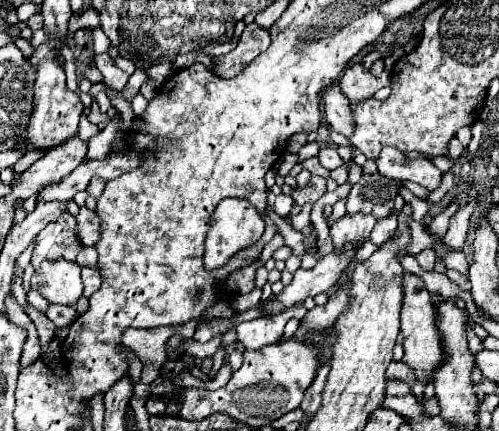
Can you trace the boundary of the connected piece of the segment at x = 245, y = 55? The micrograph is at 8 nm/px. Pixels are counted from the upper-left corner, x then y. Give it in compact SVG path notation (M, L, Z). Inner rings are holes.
M248 23L238 45L220 57L214 57L214 71L220 77L232 79L236 77L258 53L270 47L270 29L258 27L256 23Z

